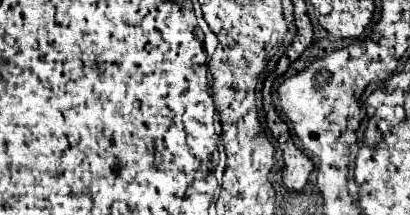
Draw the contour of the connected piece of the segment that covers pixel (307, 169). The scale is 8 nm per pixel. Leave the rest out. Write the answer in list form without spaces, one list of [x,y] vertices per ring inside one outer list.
[[[286,140],[282,150],[284,150],[284,162],[286,162],[282,184],[290,190],[304,188],[310,172],[314,170],[314,162],[302,150],[298,150],[292,140]]]

